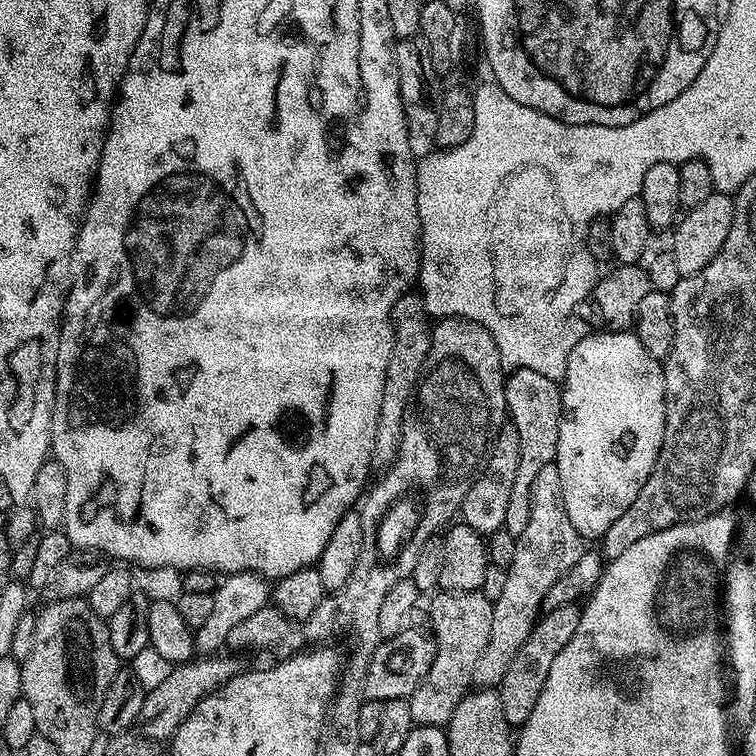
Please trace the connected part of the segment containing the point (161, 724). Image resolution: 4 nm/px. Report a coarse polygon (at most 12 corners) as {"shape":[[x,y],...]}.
{"shape":[[208,654],[147,689],[140,733],[171,741],[190,710],[246,664]]}

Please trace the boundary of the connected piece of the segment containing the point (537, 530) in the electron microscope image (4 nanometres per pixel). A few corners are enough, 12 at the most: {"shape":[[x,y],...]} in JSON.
{"shape":[[555,462],[530,486],[492,606],[477,689],[500,685],[550,586],[578,562],[582,537]]}

